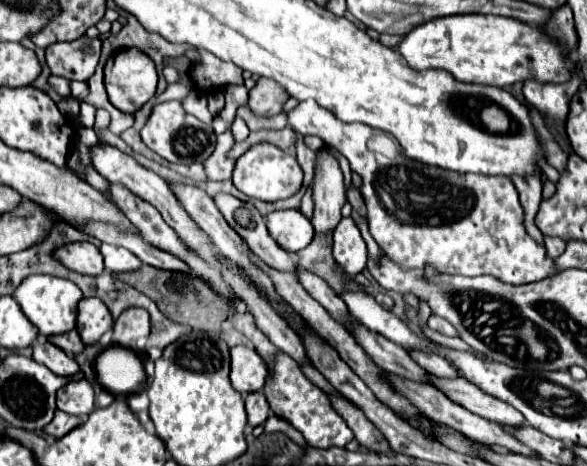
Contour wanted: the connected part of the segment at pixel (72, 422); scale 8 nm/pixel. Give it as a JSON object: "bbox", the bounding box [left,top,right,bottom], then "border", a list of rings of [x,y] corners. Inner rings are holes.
{"bbox":[44,411,84,439],"border":[[[56,411],[56,413],[54,413],[54,419],[44,427],[44,431],[46,431],[50,437],[60,439],[60,437],[64,437],[66,433],[70,433],[74,427],[78,427],[80,423],[84,423],[82,417],[68,415],[68,413],[62,413],[62,411]]]}

